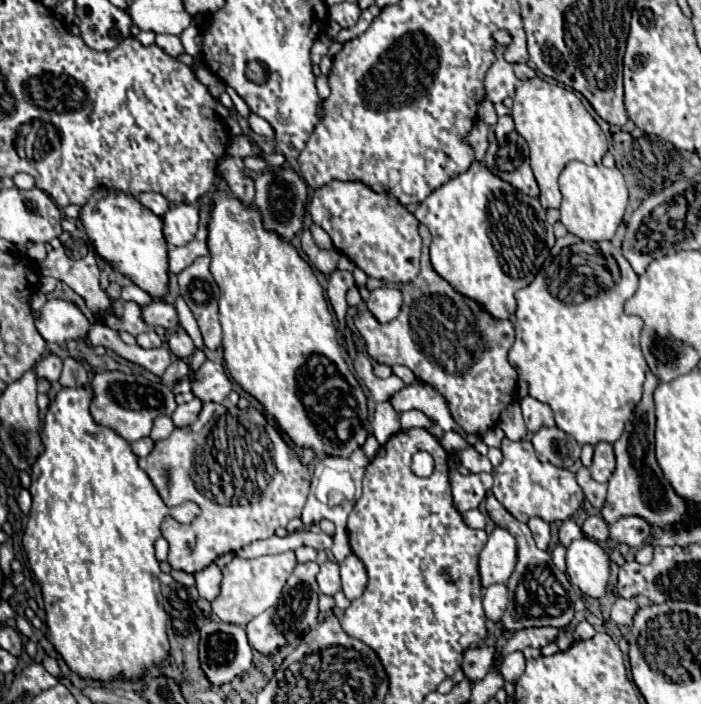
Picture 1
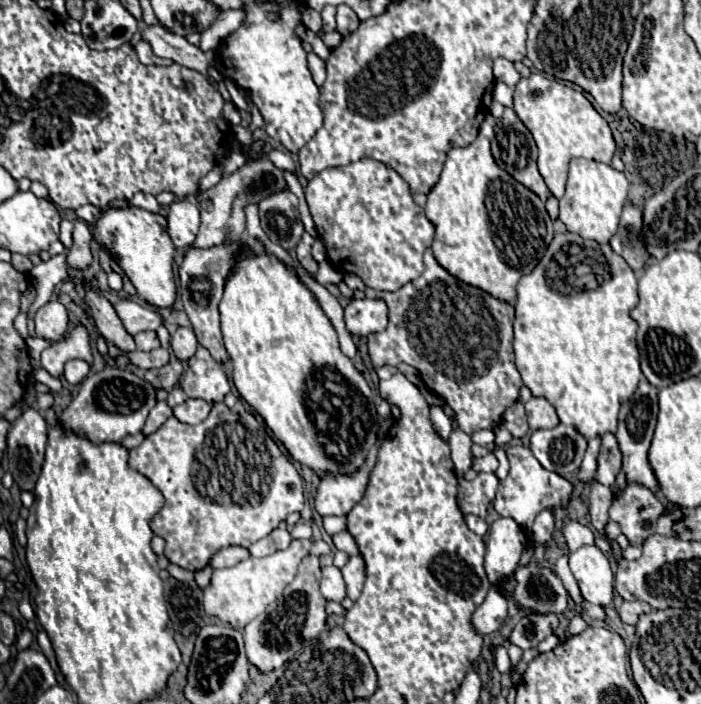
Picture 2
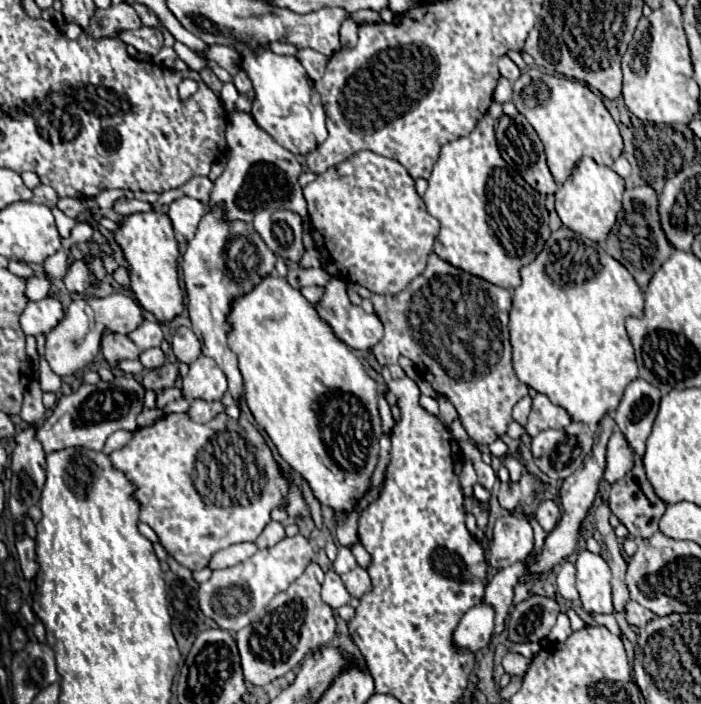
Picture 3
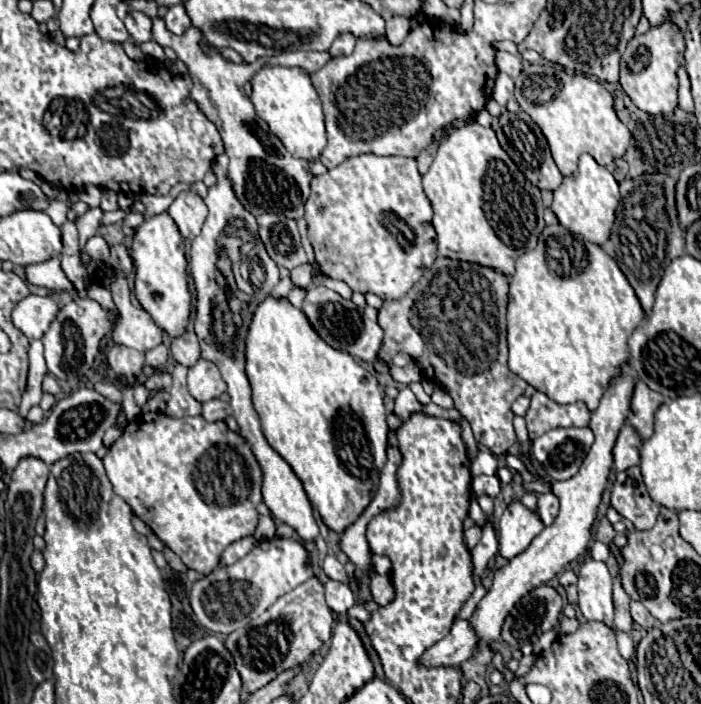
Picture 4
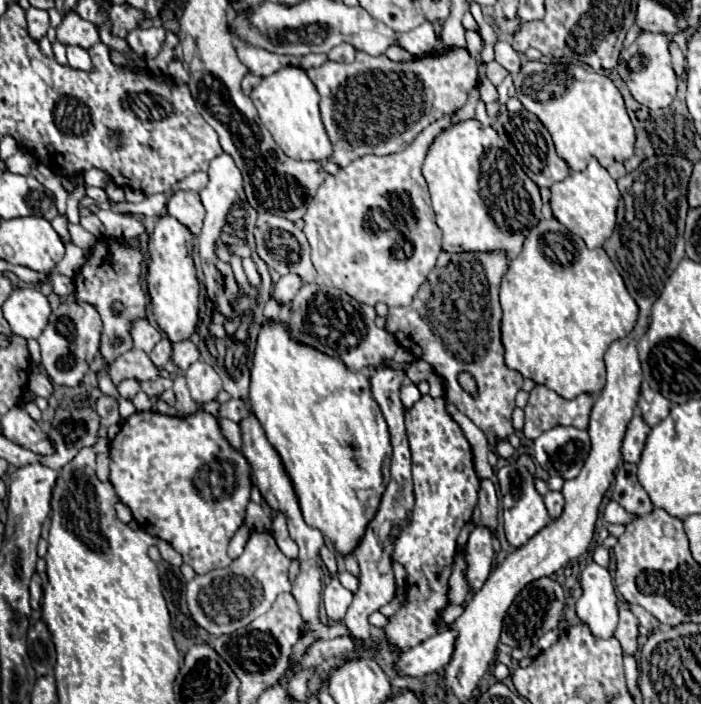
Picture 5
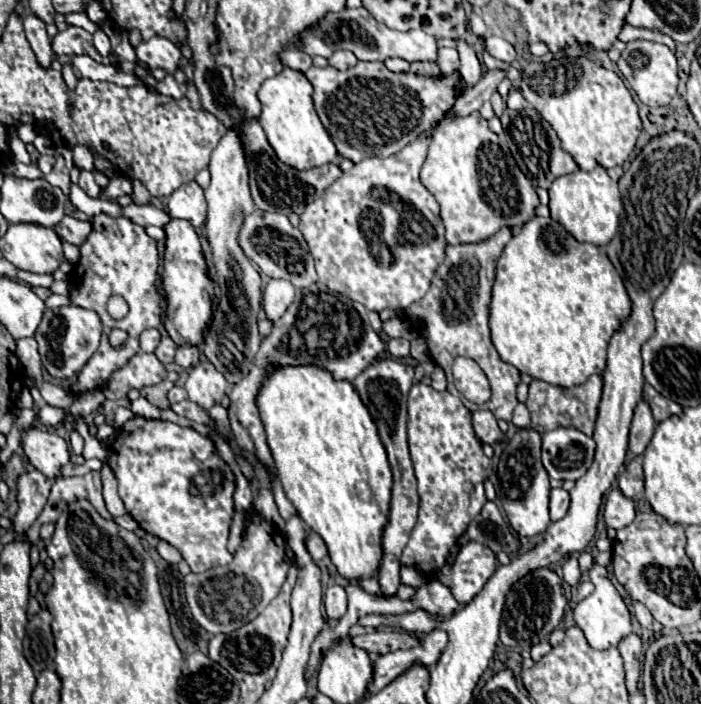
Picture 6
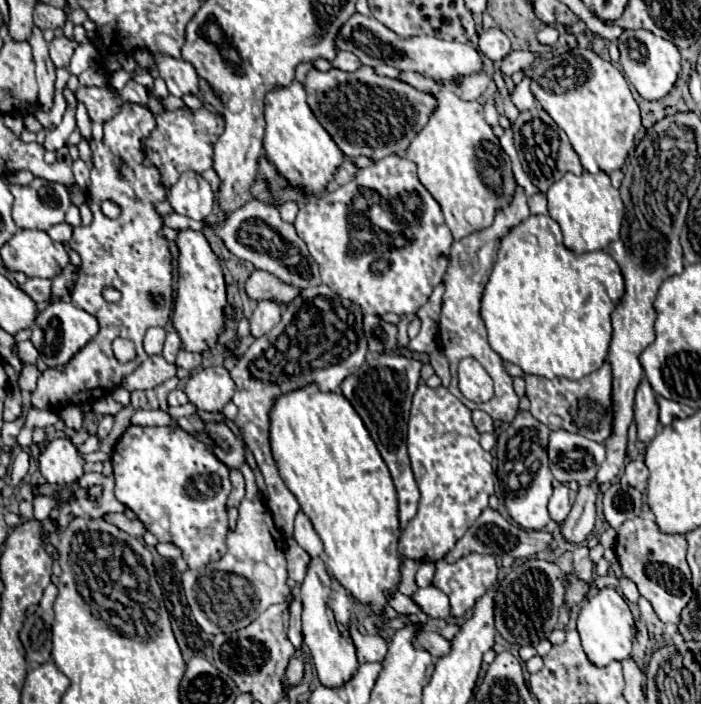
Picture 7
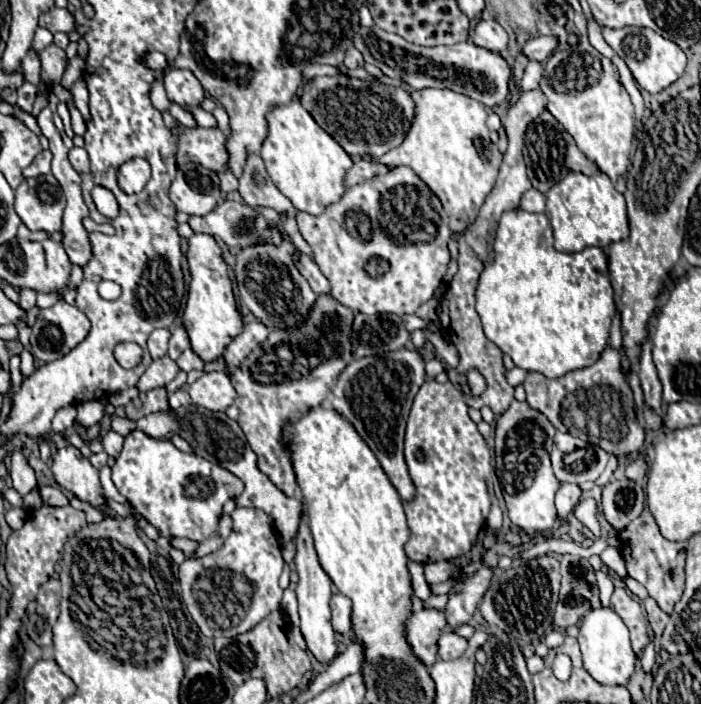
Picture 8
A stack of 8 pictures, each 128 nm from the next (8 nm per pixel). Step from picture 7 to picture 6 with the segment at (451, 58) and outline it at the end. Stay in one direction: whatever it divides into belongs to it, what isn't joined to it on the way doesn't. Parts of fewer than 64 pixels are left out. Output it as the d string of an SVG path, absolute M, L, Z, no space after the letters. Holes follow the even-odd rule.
M344 8L340 12L328 12L322 20L308 26L298 36L298 42L294 44L294 48L310 56L324 56L324 58L328 58L334 50L344 48L354 52L358 60L384 62L390 56L398 56L408 62L414 62L414 60L436 60L438 46L436 46L436 38L426 34L424 30L398 32L384 26L382 22L376 22L376 18L364 8Z

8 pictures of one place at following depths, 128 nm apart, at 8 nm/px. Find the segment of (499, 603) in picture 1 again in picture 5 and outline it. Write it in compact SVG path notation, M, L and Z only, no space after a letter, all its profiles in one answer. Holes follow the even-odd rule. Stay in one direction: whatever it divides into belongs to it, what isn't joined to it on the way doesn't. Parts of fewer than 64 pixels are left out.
M448 628L428 638L428 642L422 642L420 646L414 646L412 650L400 654L398 658L400 674L422 678L426 674L442 670L452 660L456 638L458 632L454 628Z

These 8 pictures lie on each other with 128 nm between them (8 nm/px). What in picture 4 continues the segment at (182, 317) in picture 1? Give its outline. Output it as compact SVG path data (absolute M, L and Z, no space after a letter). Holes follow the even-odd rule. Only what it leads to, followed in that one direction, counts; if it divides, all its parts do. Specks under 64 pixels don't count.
M200 358L188 370L188 392L198 402L208 402L208 400L220 398L220 394L226 392L226 382L222 380L220 368L214 362Z

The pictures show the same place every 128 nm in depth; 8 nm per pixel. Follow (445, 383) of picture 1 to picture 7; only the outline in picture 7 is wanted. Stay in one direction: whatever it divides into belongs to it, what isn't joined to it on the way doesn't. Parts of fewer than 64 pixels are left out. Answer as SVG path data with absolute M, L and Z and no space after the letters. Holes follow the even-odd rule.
M518 188L516 198L508 206L508 210L500 210L500 214L496 214L492 226L488 226L488 228L484 228L484 230L480 230L476 234L470 234L470 236L466 236L466 238L452 244L450 264L448 264L448 270L446 270L444 280L442 280L446 290L444 290L444 296L442 296L442 310L440 310L440 334L444 338L444 348L442 350L444 350L444 354L446 354L448 362L450 362L450 372L452 372L452 382L450 382L448 390L460 402L464 402L470 410L480 408L480 410L488 412L494 420L502 420L502 422L512 422L516 418L516 414L518 414L518 396L516 396L516 392L512 388L512 376L502 366L502 358L488 346L484 320L480 318L480 298L482 298L484 286L488 282L490 270L494 266L494 258L496 258L498 246L500 246L500 240L528 216L530 216L530 210L528 210L528 204L526 204L524 190ZM466 356L476 358L486 368L486 372L490 374L490 378L496 384L494 386L494 398L490 402L486 402L486 404L474 404L474 402L466 400L462 396L462 392L458 390L456 366Z

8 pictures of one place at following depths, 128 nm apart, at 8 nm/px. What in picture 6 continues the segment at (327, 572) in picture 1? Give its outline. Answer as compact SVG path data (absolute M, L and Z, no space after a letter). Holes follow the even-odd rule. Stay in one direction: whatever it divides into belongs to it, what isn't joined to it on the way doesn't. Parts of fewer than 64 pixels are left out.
M332 584L326 588L324 592L324 606L326 606L326 614L332 620L340 620L346 614L346 592L342 586Z

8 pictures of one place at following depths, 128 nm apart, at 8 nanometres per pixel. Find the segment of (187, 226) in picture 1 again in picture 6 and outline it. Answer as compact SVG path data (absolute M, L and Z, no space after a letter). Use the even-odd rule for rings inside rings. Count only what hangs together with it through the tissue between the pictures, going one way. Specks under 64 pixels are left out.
M196 182L182 184L168 198L168 214L170 218L184 218L194 228L200 228L206 220L206 200L204 192Z

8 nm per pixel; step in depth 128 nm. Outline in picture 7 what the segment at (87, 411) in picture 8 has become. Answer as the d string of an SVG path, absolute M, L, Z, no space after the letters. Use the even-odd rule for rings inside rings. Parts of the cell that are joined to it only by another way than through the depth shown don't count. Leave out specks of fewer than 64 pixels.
M110 394L98 398L98 400L92 404L92 412L102 414L102 416L104 416L104 414L118 414L122 408L126 408L126 406L120 404L120 402L116 402Z

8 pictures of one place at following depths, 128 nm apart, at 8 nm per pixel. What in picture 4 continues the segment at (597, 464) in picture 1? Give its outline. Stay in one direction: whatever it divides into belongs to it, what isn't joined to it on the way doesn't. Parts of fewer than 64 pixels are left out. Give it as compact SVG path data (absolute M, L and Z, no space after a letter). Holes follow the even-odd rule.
M624 424L620 428L620 434L618 434L614 450L612 450L612 454L614 454L614 470L624 472L630 466L640 464L640 448L642 448L640 438L636 438L636 432L632 430L632 426ZM636 448L638 448L638 458L636 458Z

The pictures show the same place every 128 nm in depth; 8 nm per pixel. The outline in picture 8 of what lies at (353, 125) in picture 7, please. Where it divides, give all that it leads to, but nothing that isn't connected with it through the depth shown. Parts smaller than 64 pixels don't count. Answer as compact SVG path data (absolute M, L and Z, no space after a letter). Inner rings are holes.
M322 76L304 84L300 96L304 108L314 116L350 156L382 156L400 146L414 122L416 104L402 88L386 86L378 80L366 80L366 86L356 86L346 76Z

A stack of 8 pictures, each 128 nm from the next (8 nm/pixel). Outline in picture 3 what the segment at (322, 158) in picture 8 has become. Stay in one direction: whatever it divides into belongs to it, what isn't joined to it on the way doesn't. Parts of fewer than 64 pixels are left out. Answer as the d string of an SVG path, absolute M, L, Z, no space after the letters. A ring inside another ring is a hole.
M262 46L260 52L256 52L256 48L250 48L242 56L240 68L248 74L256 92L252 118L280 146L296 156L304 156L308 154L308 150L314 150L320 142L324 142L324 138L328 136L326 112L322 108L320 96L314 90L314 82L296 56L278 56L268 46Z

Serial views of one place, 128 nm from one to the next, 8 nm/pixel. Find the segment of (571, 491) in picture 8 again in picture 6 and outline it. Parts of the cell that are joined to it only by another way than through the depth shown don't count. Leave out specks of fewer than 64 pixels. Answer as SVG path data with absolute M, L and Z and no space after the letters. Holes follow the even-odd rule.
M552 488L550 492L550 518L556 522L566 516L570 506L570 494L562 488Z

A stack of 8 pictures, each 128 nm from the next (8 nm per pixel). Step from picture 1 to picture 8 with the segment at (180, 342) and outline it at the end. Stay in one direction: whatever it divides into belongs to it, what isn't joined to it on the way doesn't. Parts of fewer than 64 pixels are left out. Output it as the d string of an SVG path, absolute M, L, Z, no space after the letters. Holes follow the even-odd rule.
M184 350L180 354L180 358L176 360L176 364L184 370L184 372L190 372L190 370L202 370L204 368L204 362L192 352L192 350Z

